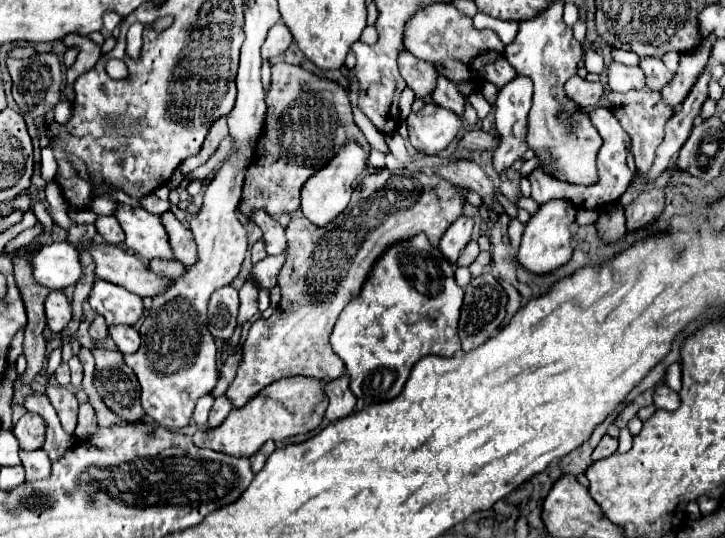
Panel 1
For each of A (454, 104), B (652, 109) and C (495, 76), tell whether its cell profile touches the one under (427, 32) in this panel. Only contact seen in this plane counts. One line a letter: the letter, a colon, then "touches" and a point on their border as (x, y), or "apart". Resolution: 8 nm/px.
A: touches (445, 76)
B: apart
C: touches (486, 63)

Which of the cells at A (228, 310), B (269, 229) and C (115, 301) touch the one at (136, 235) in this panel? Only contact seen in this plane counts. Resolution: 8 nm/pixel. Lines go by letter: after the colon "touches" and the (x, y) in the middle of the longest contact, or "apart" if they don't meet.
A: apart
B: apart
C: apart

